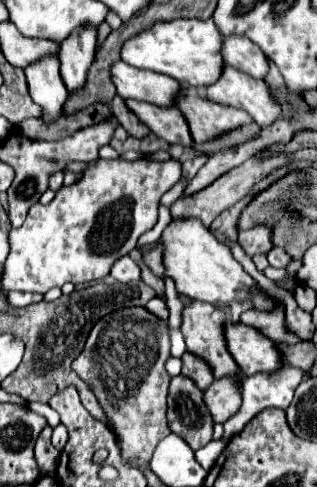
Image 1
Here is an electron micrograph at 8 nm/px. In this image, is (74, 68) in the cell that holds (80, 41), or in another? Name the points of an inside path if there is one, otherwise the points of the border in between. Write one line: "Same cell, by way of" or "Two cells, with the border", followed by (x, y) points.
Same cell, by way of (87, 54)

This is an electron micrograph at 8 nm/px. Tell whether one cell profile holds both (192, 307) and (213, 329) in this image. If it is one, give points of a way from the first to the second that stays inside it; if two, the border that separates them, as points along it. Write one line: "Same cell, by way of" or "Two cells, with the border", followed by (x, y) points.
Same cell, by way of (203, 319)

